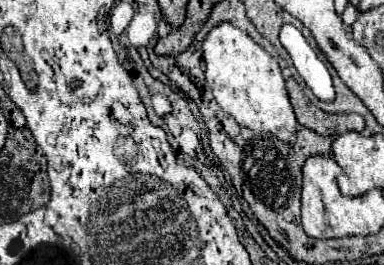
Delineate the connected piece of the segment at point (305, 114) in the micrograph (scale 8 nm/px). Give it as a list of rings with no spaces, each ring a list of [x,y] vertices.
[[[290,77],[286,81],[290,103],[294,107],[296,119],[302,127],[316,131],[318,135],[342,135],[348,131],[362,131],[364,119],[358,113],[336,113],[330,115],[308,101],[302,89],[298,89],[298,81]]]

